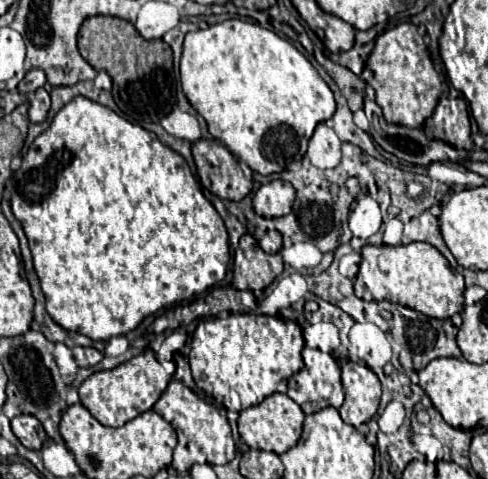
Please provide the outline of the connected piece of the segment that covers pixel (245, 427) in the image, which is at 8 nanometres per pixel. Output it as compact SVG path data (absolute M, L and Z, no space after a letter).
M275 392L273 396L267 396L261 404L255 404L253 408L241 410L241 416L238 419L238 431L243 442L249 448L283 454L297 444L301 430L303 430L303 418L305 418L303 410L287 394Z

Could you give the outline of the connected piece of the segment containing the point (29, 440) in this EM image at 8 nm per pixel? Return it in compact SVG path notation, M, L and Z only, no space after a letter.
M19 414L11 420L11 428L25 448L39 450L45 442L45 430L41 428L41 422L35 416Z

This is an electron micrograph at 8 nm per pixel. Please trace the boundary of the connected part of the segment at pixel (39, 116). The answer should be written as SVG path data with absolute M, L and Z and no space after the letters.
M39 88L37 92L33 92L29 98L29 120L43 122L49 112L49 106L51 106L51 100L45 88Z

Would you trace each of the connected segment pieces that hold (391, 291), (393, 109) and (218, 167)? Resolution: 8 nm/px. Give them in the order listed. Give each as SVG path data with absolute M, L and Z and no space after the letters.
M413 242L407 246L363 246L363 260L355 278L355 296L361 300L389 300L443 320L463 310L463 292L463 276L455 274L447 258L431 244Z
M403 22L375 39L375 48L365 62L361 78L375 90L375 102L381 106L385 120L409 128L423 126L441 94L441 78L433 68L423 36L411 22Z
M197 140L193 146L193 158L195 158L195 166L197 166L197 174L201 184L213 192L215 196L219 196L221 200L241 200L251 192L251 180L243 174L237 158L217 140Z

